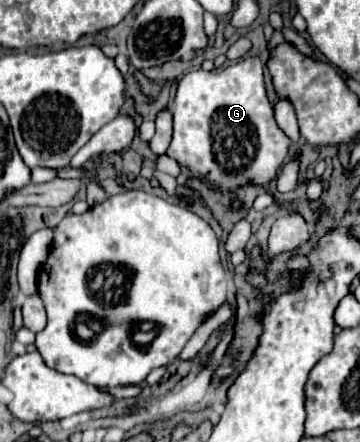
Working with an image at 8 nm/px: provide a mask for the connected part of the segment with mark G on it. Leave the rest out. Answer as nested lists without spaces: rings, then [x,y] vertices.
[[[243,58],[233,66],[211,72],[195,70],[179,80],[173,100],[173,142],[167,148],[167,154],[219,190],[235,190],[249,182],[265,184],[275,180],[277,170],[287,160],[289,144],[291,140],[277,126],[273,106],[265,94],[263,64],[259,58]]]

